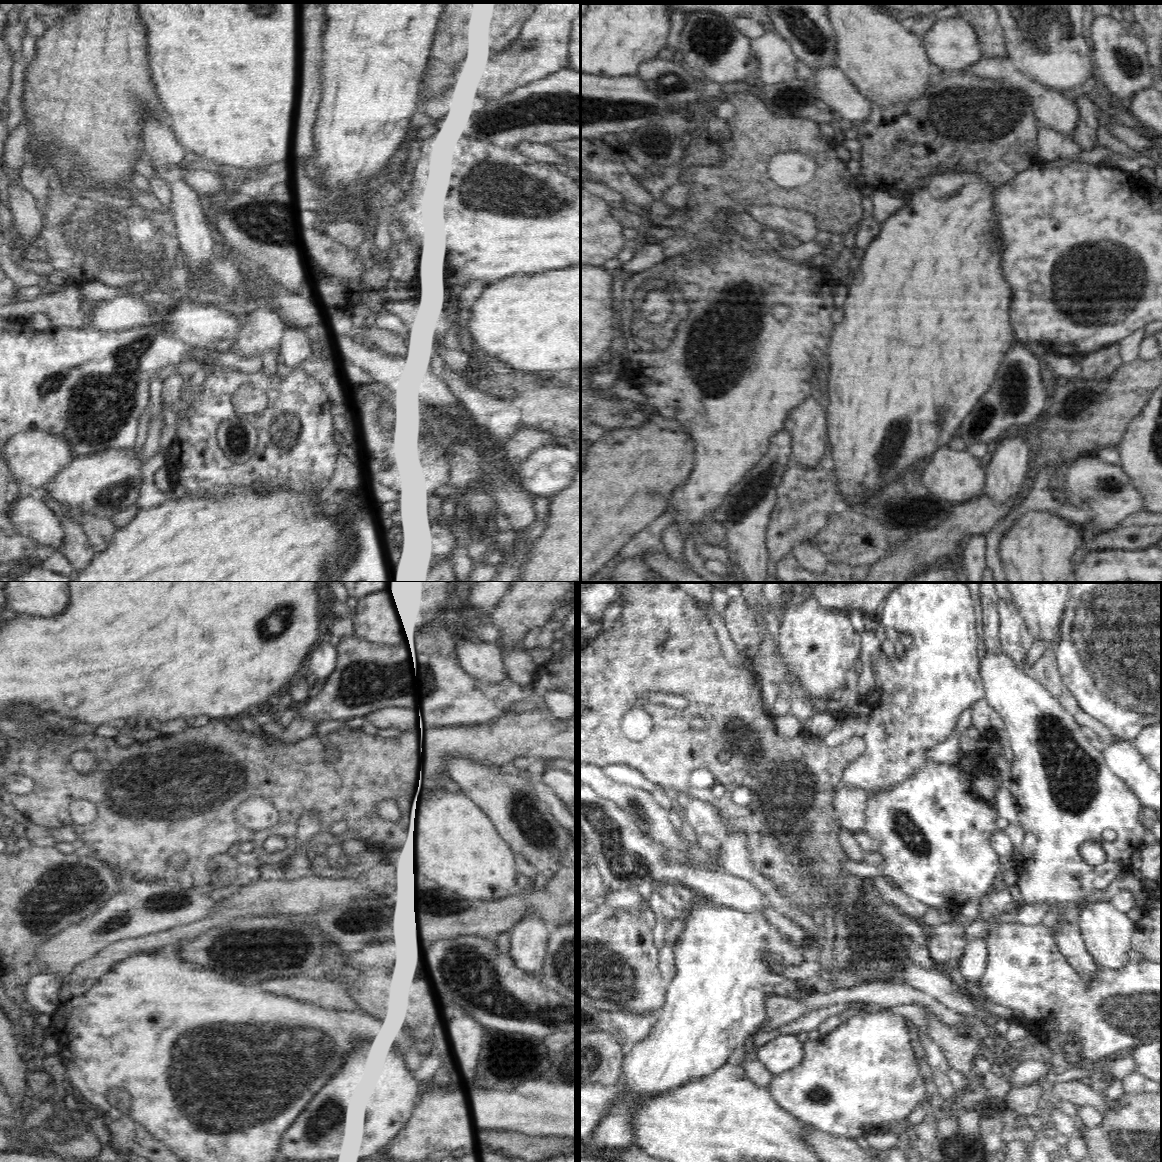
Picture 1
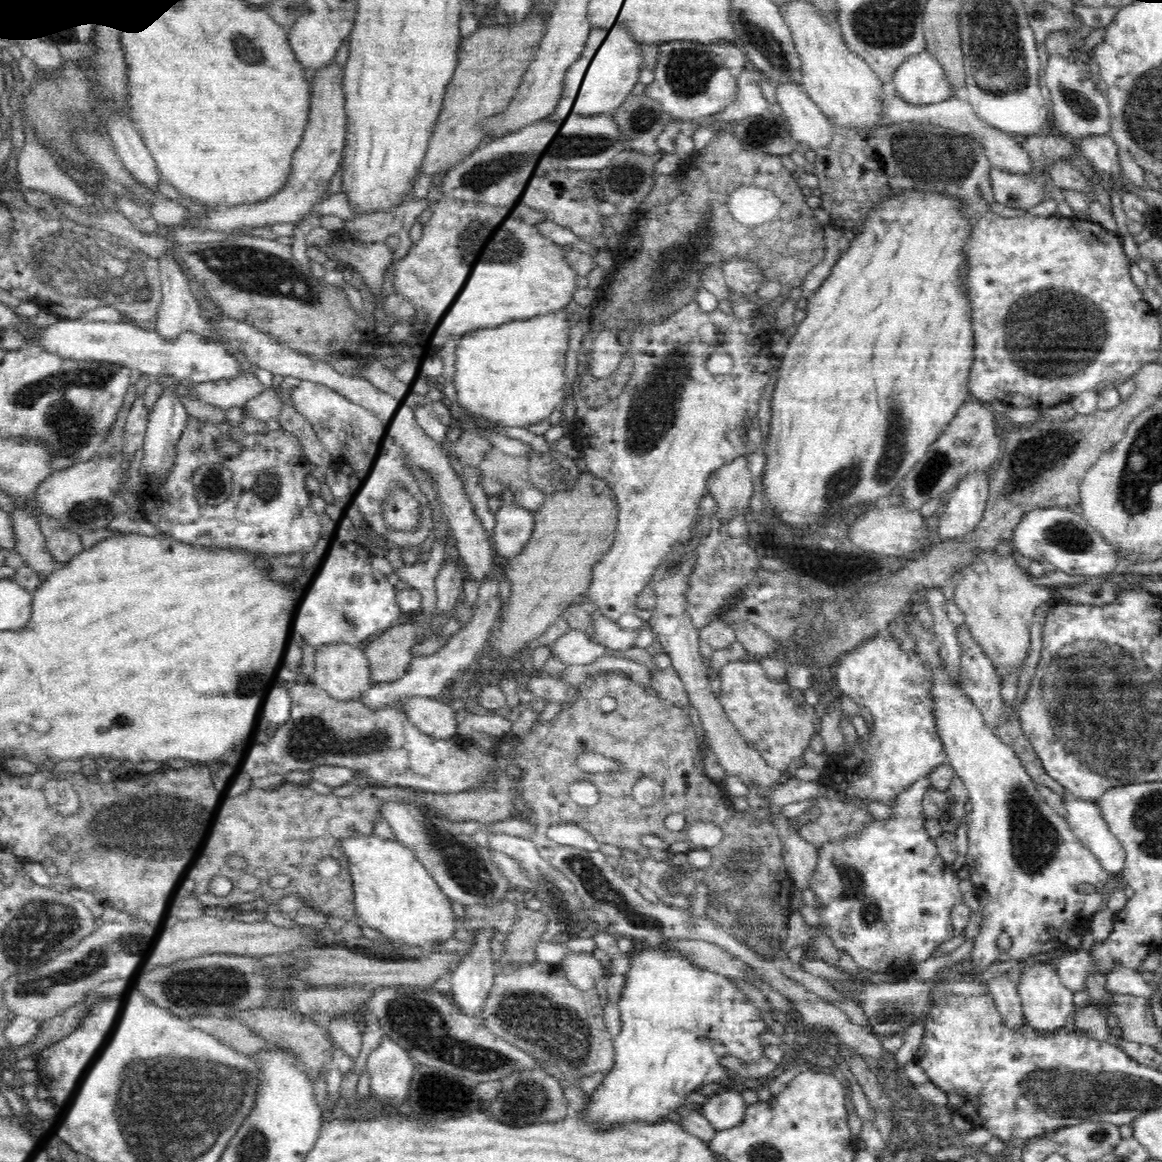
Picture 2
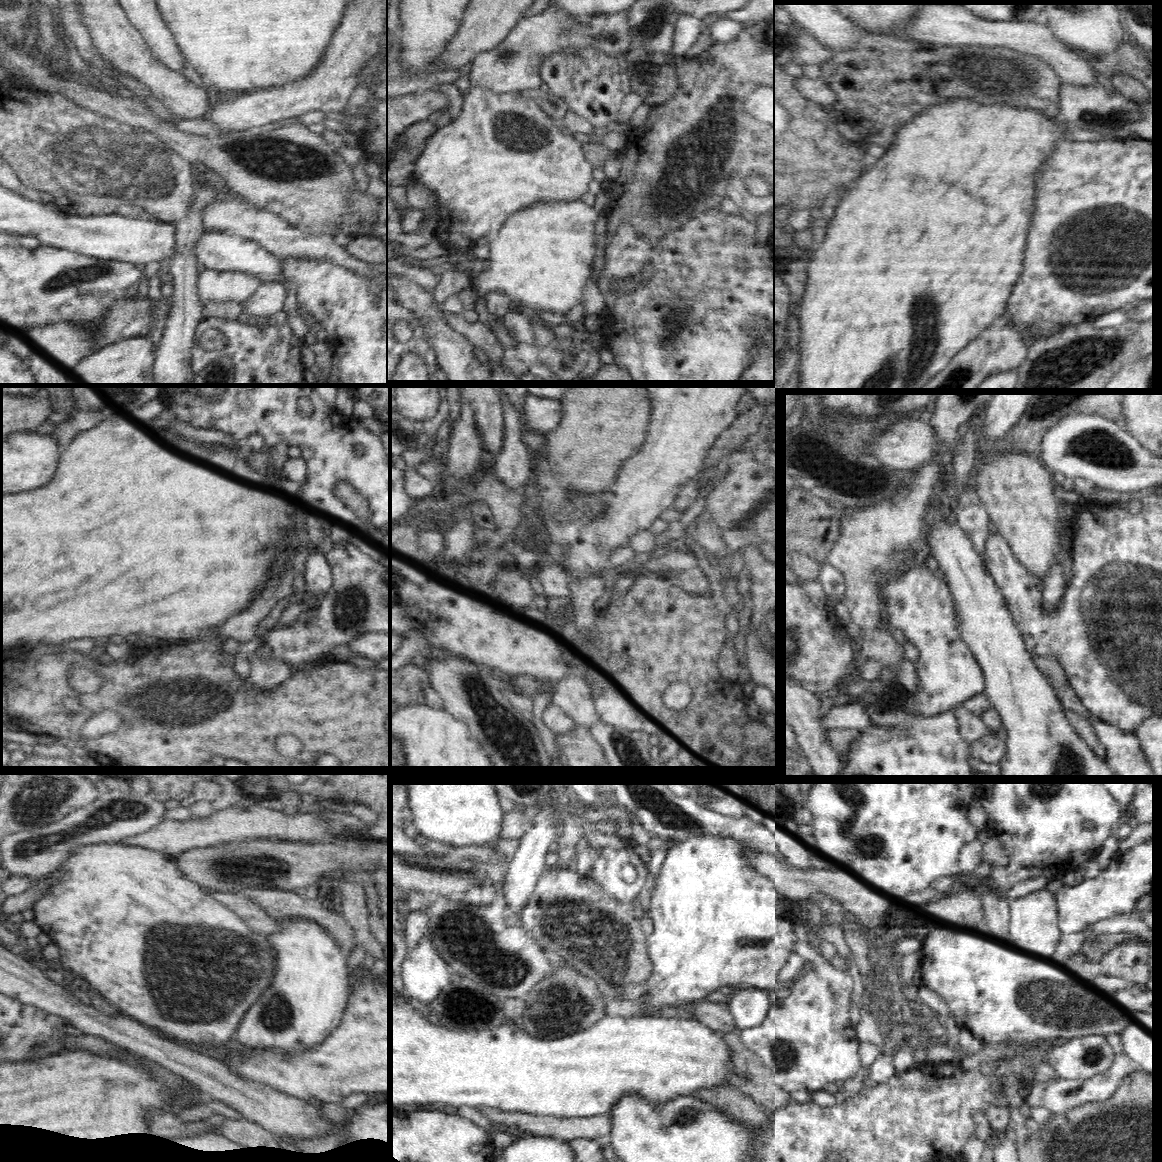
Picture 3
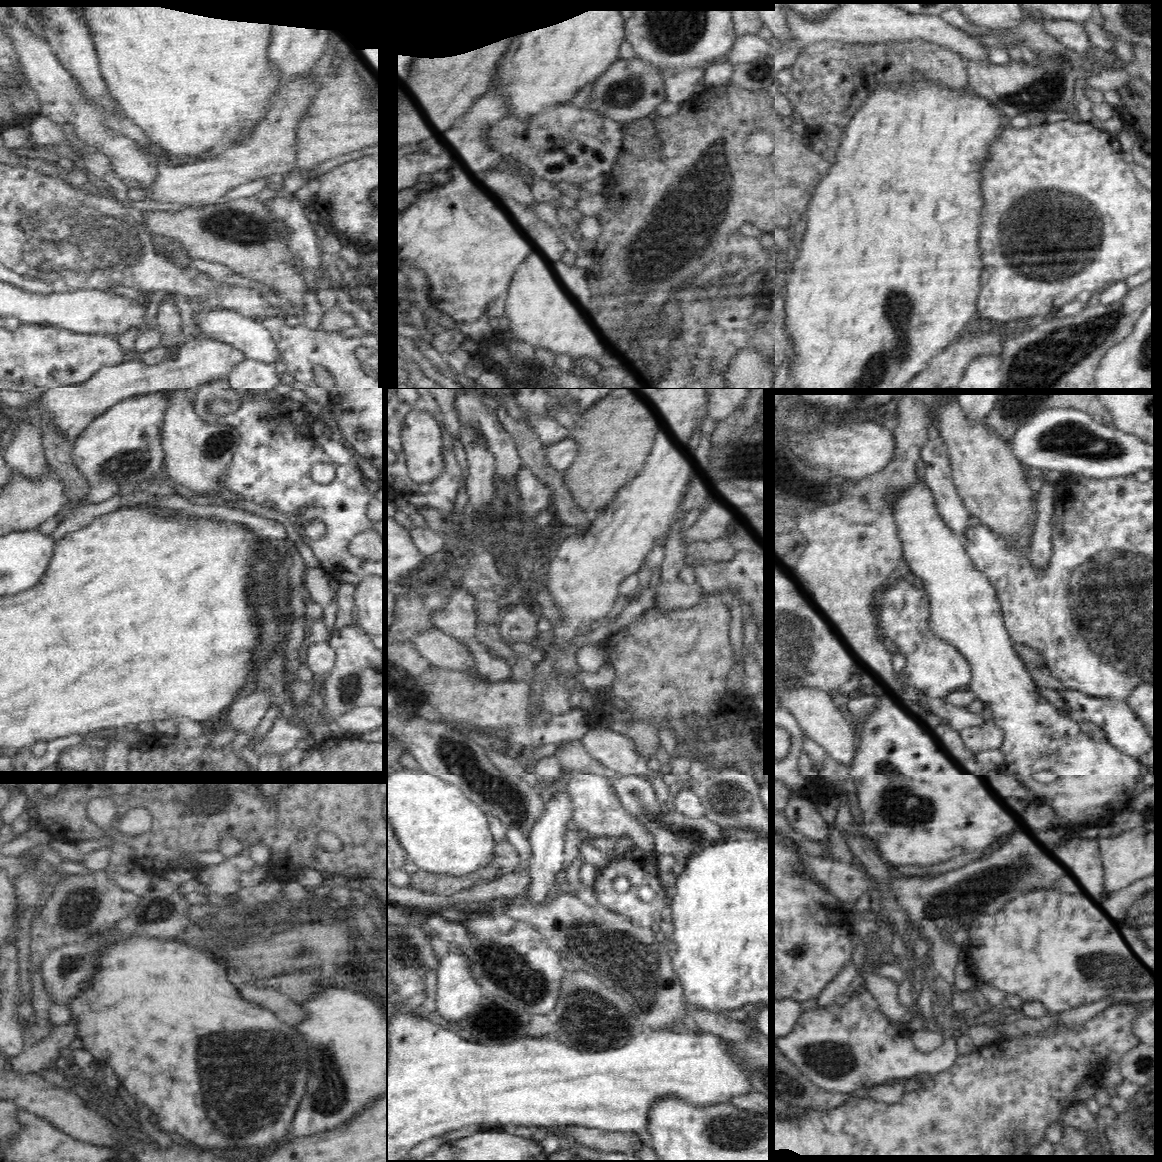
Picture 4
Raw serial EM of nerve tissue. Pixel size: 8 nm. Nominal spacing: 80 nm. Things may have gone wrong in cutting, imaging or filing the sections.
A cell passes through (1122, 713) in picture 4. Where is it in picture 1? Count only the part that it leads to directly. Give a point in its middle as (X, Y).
(1124, 760)

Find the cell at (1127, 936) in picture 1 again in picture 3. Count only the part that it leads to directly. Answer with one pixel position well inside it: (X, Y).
(1034, 927)

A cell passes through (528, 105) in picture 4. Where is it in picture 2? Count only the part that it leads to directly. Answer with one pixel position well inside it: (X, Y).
(598, 73)

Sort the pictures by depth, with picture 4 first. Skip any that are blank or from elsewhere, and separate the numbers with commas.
4, 3, 2, 1

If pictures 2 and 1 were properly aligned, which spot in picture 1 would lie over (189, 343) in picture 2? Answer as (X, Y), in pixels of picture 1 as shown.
(213, 308)

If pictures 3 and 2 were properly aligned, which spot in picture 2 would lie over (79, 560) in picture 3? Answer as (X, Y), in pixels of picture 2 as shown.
(59, 693)

